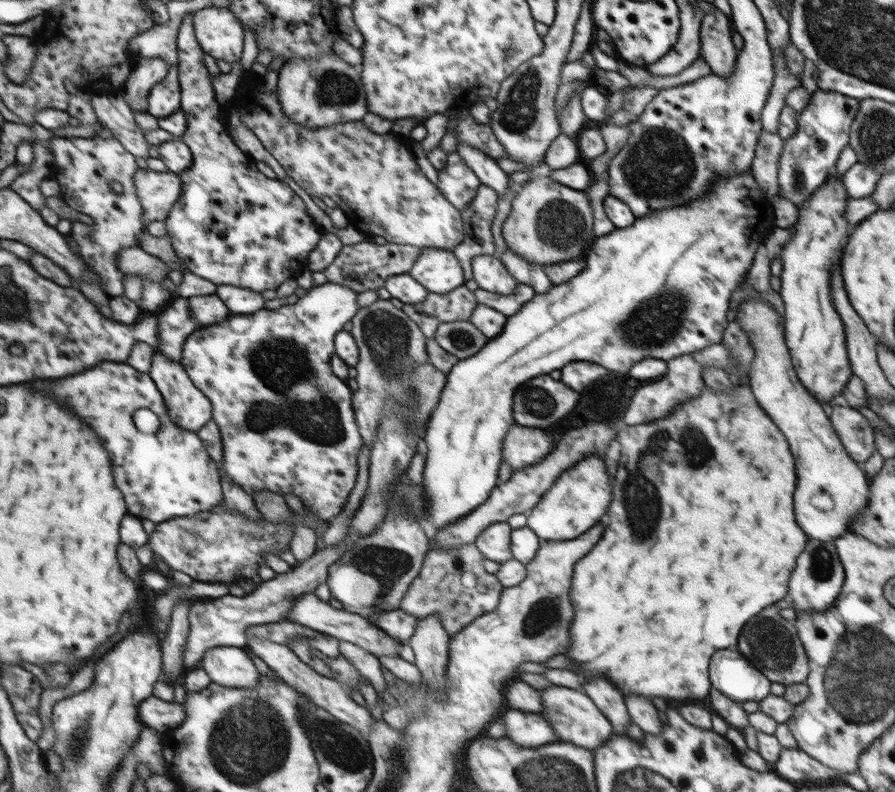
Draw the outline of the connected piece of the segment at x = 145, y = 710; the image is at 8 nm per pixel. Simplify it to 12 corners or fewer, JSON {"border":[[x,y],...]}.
{"border":[[153,695],[139,704],[145,726],[166,735],[187,714]]}

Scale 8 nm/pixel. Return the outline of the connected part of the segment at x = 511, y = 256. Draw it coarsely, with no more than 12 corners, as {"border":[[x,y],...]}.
{"border":[[507,248],[501,261],[519,282],[544,294],[553,287],[540,264]]}

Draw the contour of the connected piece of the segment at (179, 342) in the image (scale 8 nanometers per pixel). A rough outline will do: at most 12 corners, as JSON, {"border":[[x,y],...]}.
{"border":[[187,299],[158,316],[160,348],[179,361],[184,342],[196,331]]}

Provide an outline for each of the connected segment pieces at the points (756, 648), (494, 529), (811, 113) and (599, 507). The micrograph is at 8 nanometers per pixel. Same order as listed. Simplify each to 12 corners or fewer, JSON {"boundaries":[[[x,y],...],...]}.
{"boundaries":[[[770,608],[737,649],[772,683],[806,683],[797,628]],[[495,522],[476,537],[488,560],[513,559],[511,526]],[[818,89],[785,140],[779,192],[796,206],[849,144],[857,99]],[[604,457],[567,468],[527,513],[542,542],[600,523],[612,502]]]}

